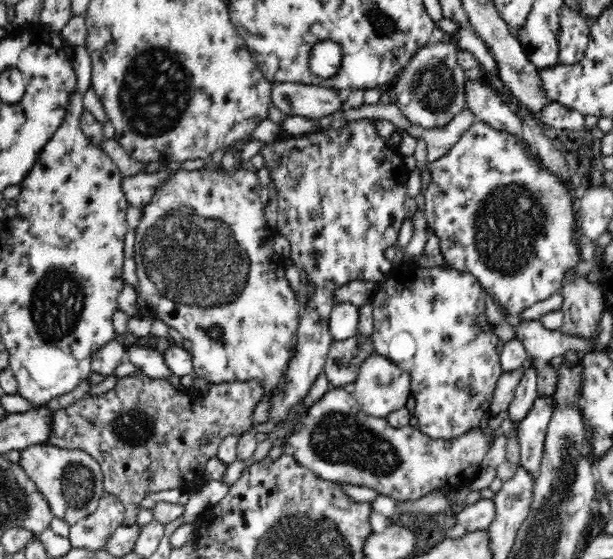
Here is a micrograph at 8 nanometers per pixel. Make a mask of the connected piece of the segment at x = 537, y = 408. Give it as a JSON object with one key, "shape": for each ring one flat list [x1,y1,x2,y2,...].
{"shape":[[555,394,537,396,527,417,516,426,520,445,519,467,522,467,535,480,539,477,541,459,545,455,547,427,557,409]]}

